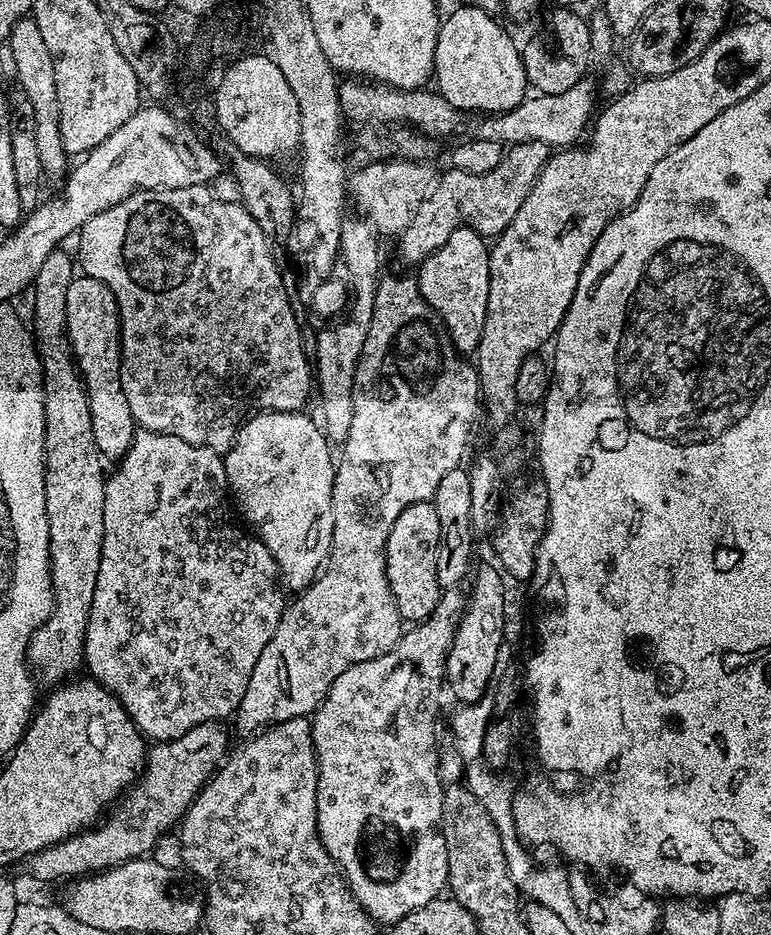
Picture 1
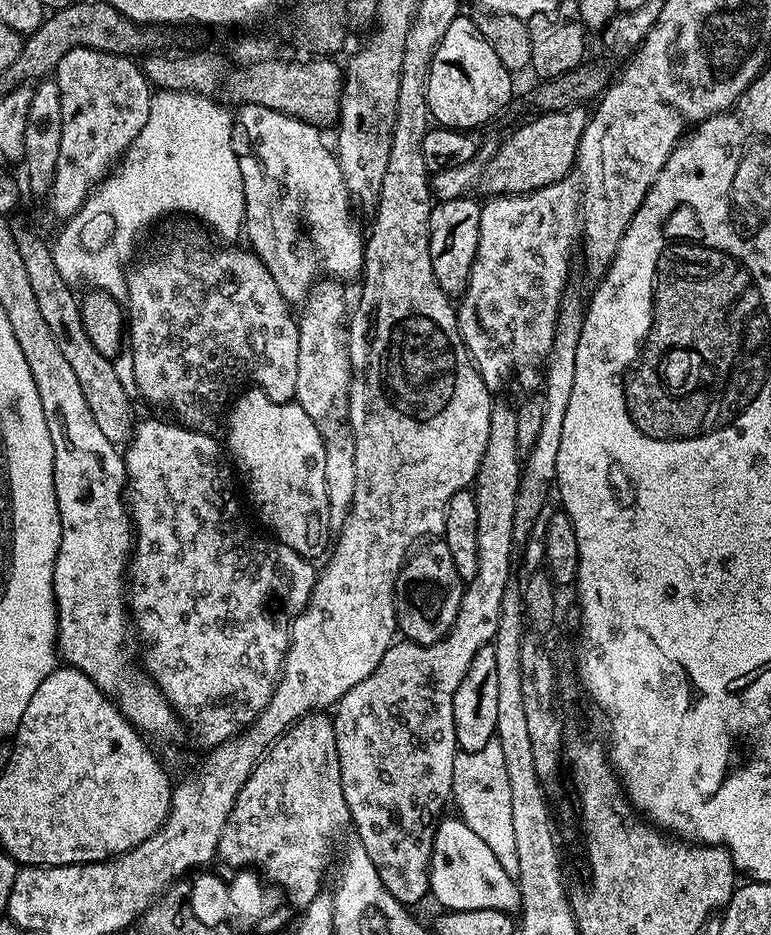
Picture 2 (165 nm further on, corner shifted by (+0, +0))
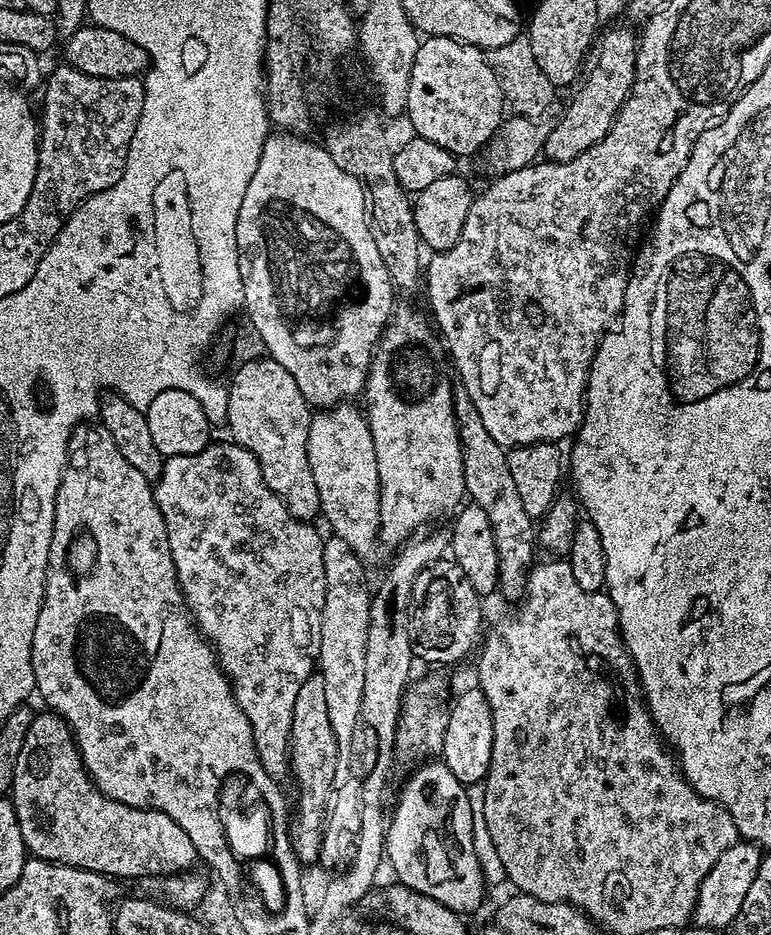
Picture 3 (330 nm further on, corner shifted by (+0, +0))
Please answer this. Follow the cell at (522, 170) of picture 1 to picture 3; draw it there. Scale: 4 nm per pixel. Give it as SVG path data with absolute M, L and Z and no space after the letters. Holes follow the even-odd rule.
M612 28L604 37L599 37L598 47L595 49L596 61L593 62L588 77L587 72L583 77L584 85L573 94L564 117L554 124L544 143L543 155L551 163L561 164L578 158L578 154L590 150L590 146L594 146L608 133L616 113L620 111L634 86L637 43L637 33L632 33L628 28Z

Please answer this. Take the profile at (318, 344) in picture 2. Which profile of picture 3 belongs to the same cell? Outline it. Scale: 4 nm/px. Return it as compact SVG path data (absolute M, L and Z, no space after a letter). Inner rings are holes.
M341 402L317 411L310 422L310 434L306 442L306 454L310 458L310 474L314 474L314 486L318 486L320 512L328 519L331 531L365 562L378 549L380 538L380 483L378 482L378 458L374 454L374 438L370 434L367 415L355 408L355 403Z

